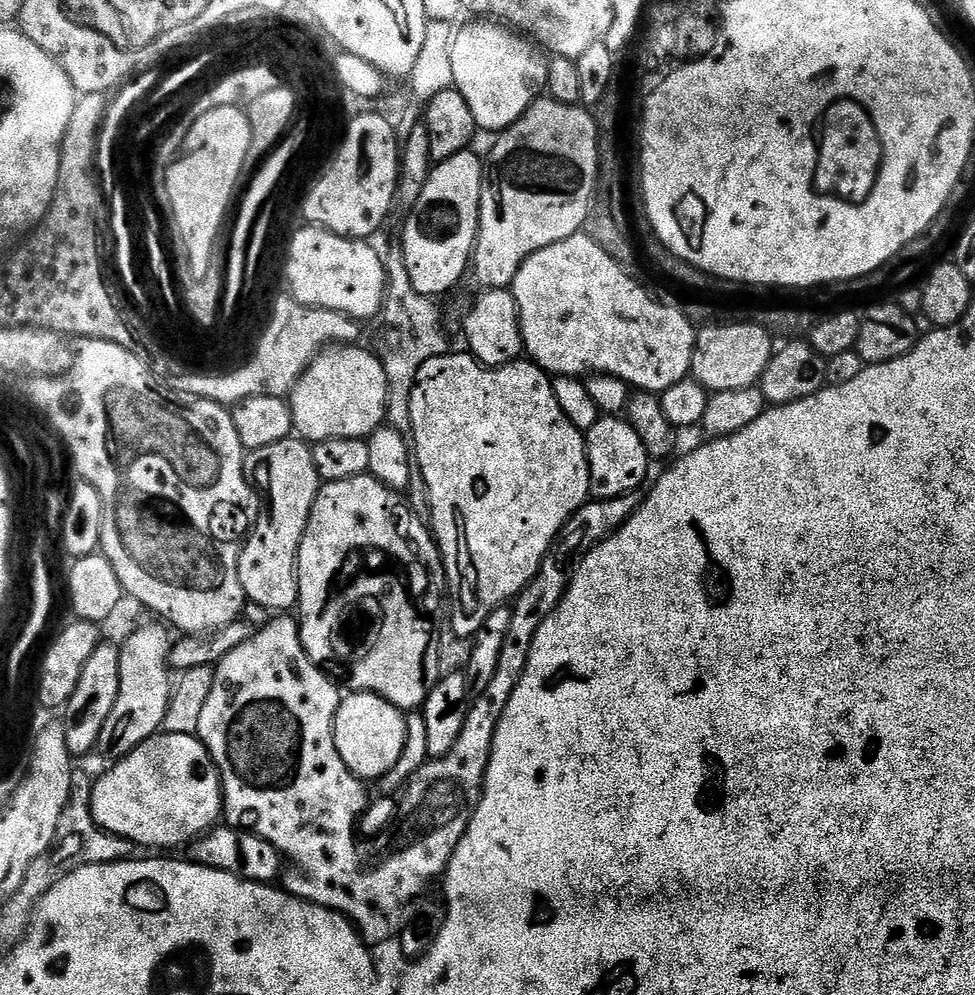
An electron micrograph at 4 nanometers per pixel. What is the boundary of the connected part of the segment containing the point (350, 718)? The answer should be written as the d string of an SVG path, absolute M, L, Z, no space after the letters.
M352 692L345 695L333 722L334 742L342 762L364 782L379 781L390 770L394 770L394 762L402 758L402 750L406 746L405 713L395 708L389 700L373 692Z

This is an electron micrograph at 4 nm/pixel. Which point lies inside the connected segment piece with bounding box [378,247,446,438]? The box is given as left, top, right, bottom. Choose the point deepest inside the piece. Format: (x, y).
(413, 334)

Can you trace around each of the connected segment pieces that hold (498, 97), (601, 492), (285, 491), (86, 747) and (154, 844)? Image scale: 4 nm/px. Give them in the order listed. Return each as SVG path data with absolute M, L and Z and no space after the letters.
M476 18L465 28L457 27L453 38L452 62L454 87L466 98L470 114L474 114L477 129L501 133L522 118L528 107L541 99L548 86L548 60L545 53L533 41L521 33L487 18Z
M601 415L598 422L586 434L588 445L588 465L590 466L590 493L597 500L618 498L627 492L635 492L645 487L644 479L648 476L650 457L642 438L636 432L636 425L619 415Z
M289 438L282 442L274 442L270 446L251 449L244 457L244 477L258 493L260 515L257 516L251 532L245 539L244 547L240 550L238 578L242 582L245 597L251 603L253 600L258 607L269 608L269 613L284 614L295 609L298 604L296 559L312 507L321 490L322 481L314 466L314 454L311 447L300 438Z
M101 642L94 650L90 662L82 670L82 678L66 706L68 712L67 727L64 730L68 753L74 758L88 756L97 751L100 735L106 726L106 718L110 718L110 710L114 710L114 702L118 702L120 689L120 654L115 643Z
M161 731L113 764L116 765L100 781L92 784L92 820L104 832L130 840L141 849L180 848L183 844L184 847L191 845L221 823L224 791L220 785L220 771L199 736Z

